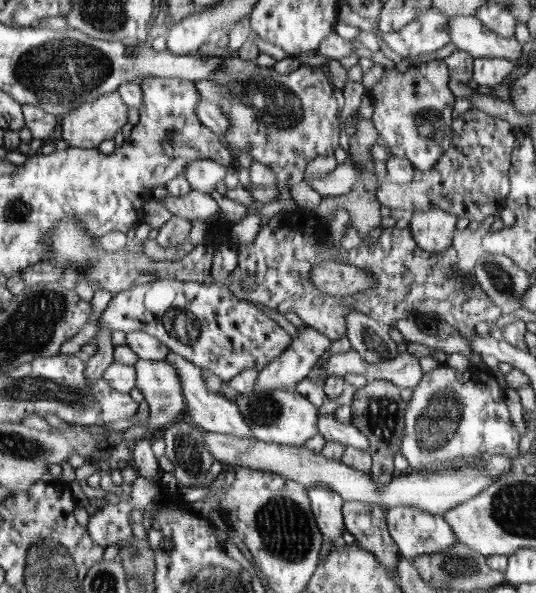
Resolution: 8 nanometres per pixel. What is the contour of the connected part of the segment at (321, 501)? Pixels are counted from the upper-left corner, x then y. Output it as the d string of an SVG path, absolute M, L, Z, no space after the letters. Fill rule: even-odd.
M318 485L307 489L311 500L311 510L319 524L320 533L325 540L330 539L333 545L342 538L344 522L342 522L342 497L326 485Z

